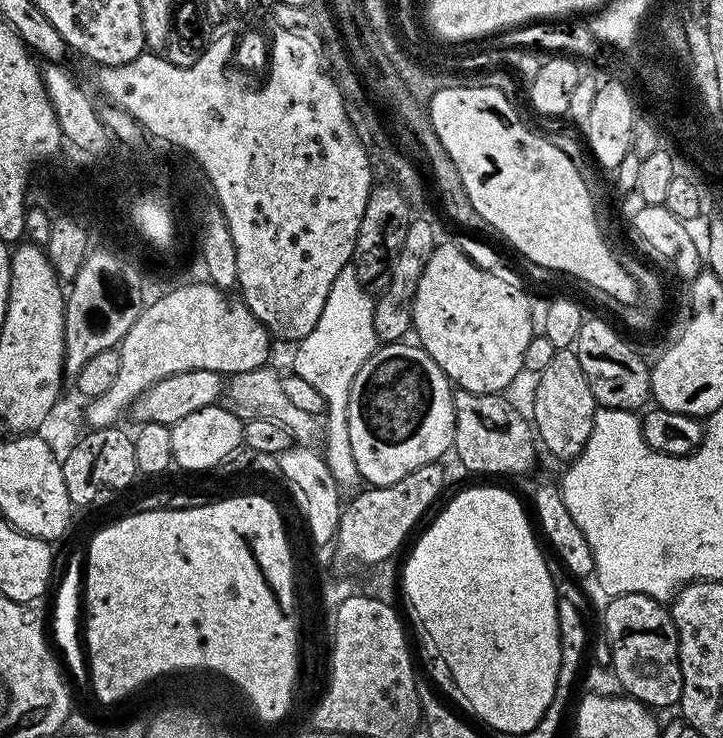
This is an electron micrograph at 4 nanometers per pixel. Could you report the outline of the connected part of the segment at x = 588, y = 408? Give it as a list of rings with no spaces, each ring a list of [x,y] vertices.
[[[572,348],[556,349],[550,364],[540,373],[538,398],[534,398],[534,414],[531,423],[539,443],[563,462],[571,462],[582,454],[590,438],[592,419],[597,410],[594,394],[590,394],[590,382],[578,363]]]

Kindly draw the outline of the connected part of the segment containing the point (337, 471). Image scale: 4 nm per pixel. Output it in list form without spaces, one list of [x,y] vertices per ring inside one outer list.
[[[349,266],[340,271],[338,278],[334,278],[334,286],[330,286],[330,294],[326,294],[326,306],[322,306],[322,314],[318,317],[318,326],[314,326],[314,330],[310,330],[310,334],[299,341],[298,354],[292,368],[294,376],[305,380],[324,399],[324,412],[328,415],[328,421],[322,424],[322,455],[336,483],[341,486],[360,480],[358,466],[354,462],[354,450],[350,450],[350,386],[358,370],[362,370],[366,358],[373,356],[377,347],[373,297],[362,286],[362,282],[358,282],[355,268]]]

